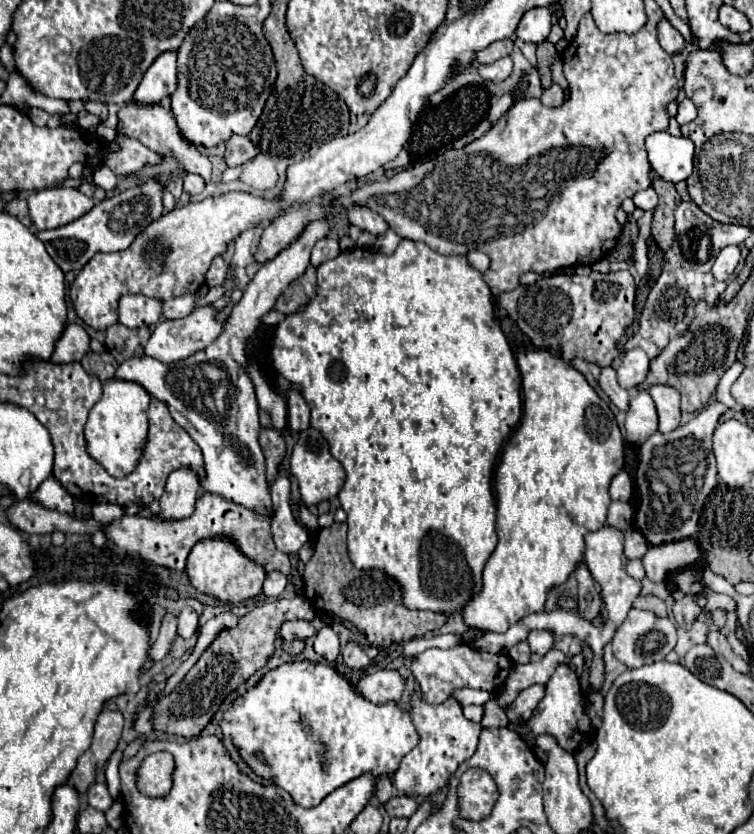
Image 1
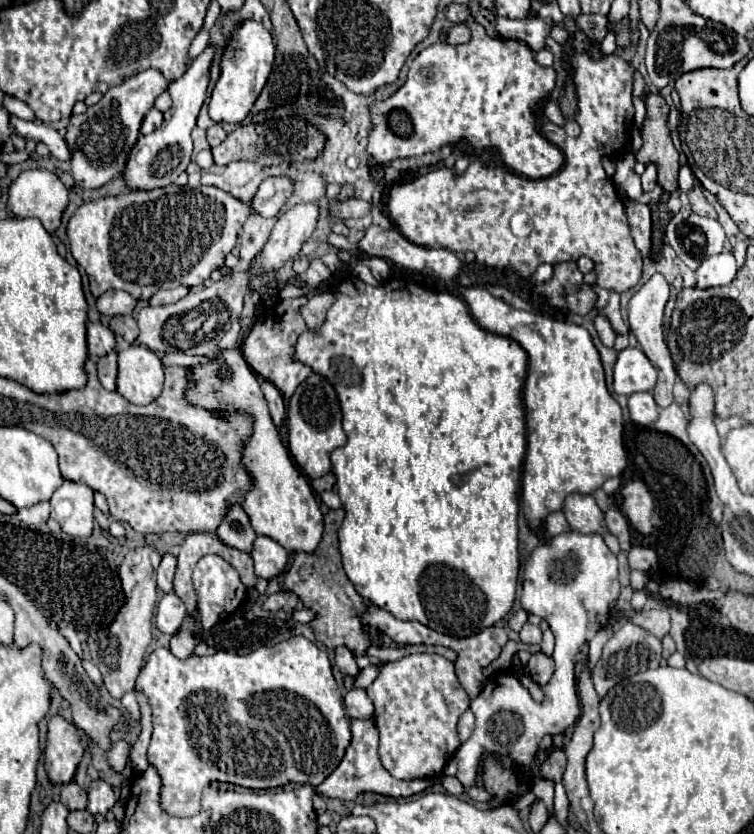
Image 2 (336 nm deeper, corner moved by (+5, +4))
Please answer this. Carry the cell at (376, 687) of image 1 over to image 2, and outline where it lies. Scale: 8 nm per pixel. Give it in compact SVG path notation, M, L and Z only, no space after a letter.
M363 688L349 690L343 704L345 704L345 714L349 720L363 720L363 718L373 716L371 698L367 696L367 692Z

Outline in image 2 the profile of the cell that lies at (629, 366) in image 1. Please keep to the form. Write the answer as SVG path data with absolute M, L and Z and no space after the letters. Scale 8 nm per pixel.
M625 348L615 364L615 394L631 396L635 392L651 392L657 382L657 370L641 348Z

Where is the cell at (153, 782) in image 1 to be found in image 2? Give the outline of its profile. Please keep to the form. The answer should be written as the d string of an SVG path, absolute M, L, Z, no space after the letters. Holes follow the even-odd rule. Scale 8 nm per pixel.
M293 636L251 654L191 654L185 660L175 658L167 648L157 648L145 660L145 666L137 676L135 690L147 694L153 710L153 734L147 760L161 776L161 802L165 806L163 810L171 816L195 816L199 812L201 792L213 780L245 788L277 788L291 782L319 786L337 768L351 738L349 720L343 712L341 692L333 678L327 652L303 636ZM219 736L233 736L229 738L233 748L227 748L227 744L223 744L227 738L223 740Z

